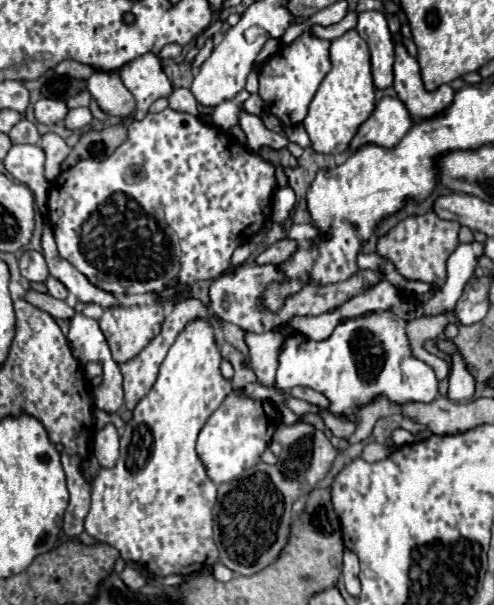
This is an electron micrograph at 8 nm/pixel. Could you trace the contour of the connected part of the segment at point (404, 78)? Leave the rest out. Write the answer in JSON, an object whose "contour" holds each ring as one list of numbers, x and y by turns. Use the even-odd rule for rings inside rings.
{"contour":[[396,44,396,62,394,62,394,90,398,94,398,100,406,106,412,122,428,120,444,112,452,100,454,100,454,90,444,84,434,92,426,92,422,78,420,78,420,68,416,58,412,58,404,44]]}

